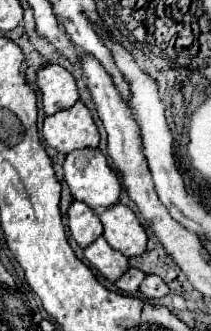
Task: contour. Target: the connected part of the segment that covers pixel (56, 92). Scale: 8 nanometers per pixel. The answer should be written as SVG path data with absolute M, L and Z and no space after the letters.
M43 64L37 70L37 86L41 90L43 110L47 116L57 110L71 108L79 100L73 74L59 64Z

